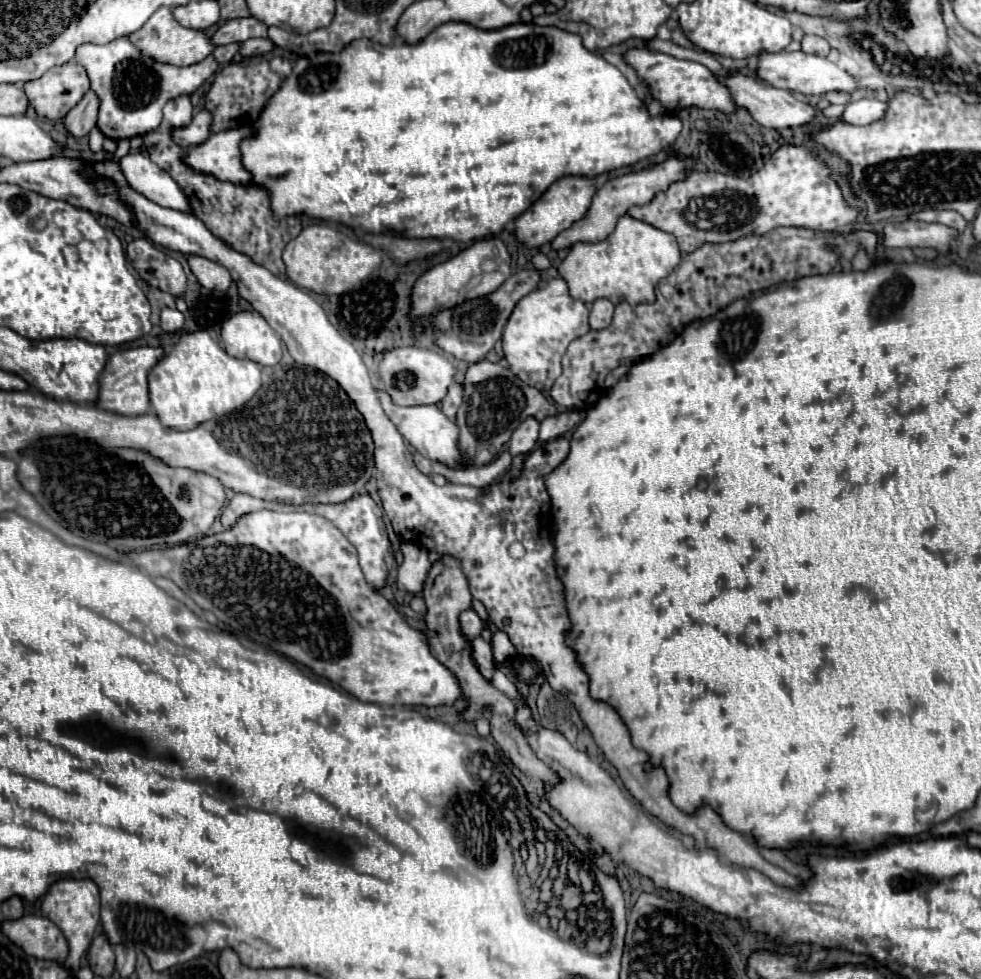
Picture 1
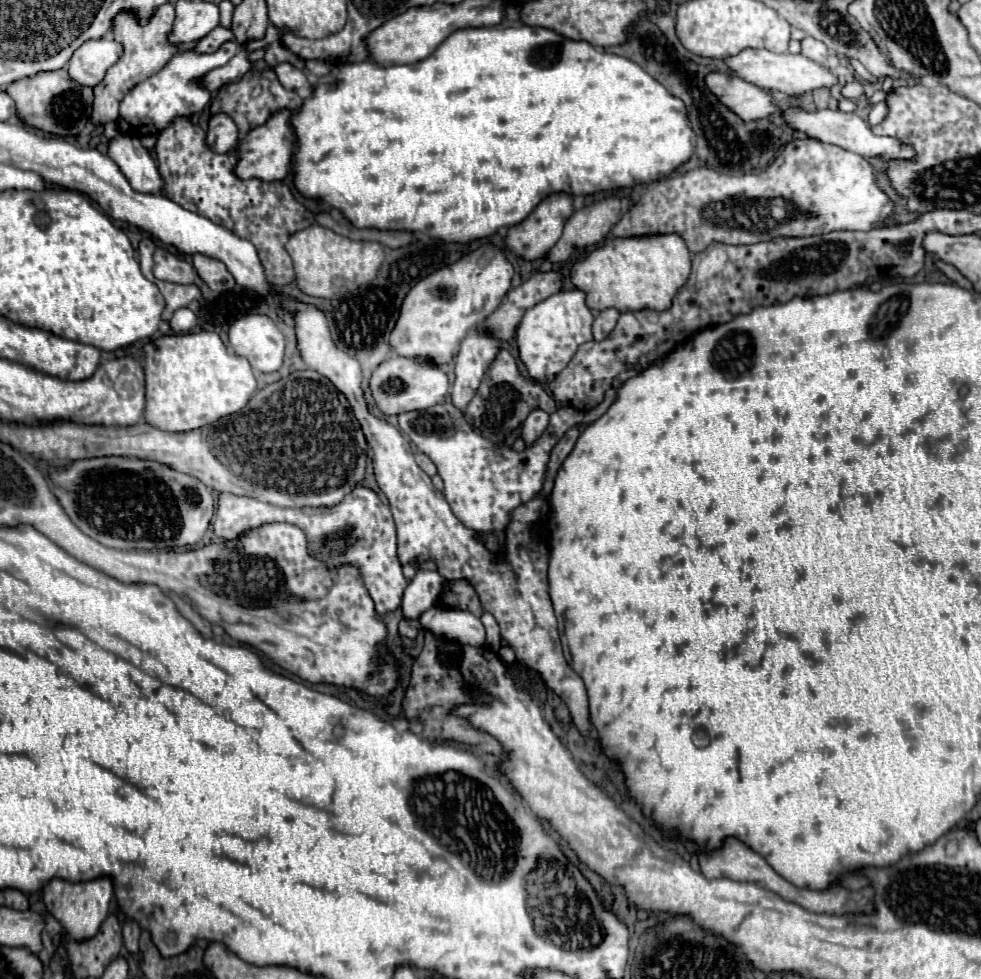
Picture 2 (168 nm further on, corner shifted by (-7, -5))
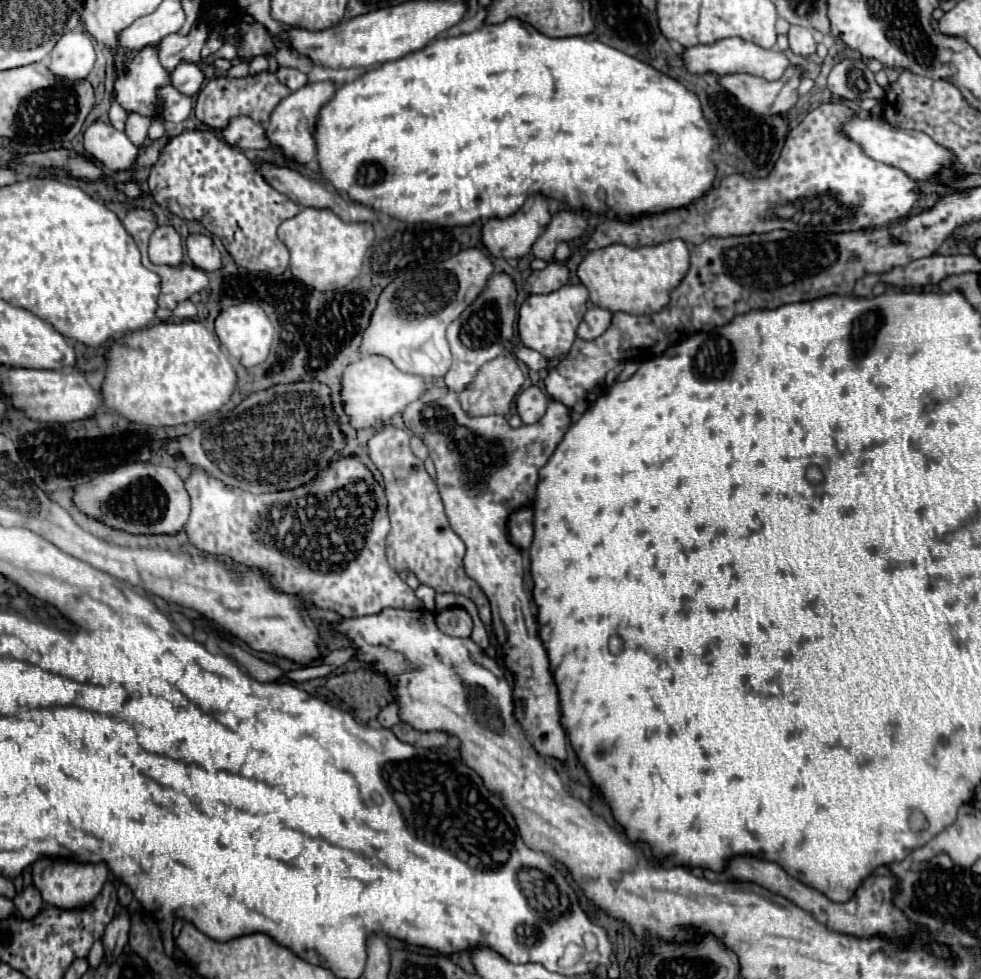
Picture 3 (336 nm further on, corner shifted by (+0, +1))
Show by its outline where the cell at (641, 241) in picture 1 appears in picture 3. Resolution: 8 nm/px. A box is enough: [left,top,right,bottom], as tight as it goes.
[577,240,689,314]

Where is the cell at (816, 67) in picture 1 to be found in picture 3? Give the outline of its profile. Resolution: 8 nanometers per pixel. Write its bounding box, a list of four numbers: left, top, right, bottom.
[683,38,791,80]

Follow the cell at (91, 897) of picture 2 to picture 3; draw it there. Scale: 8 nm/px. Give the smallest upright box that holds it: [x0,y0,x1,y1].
[33,858,109,910]

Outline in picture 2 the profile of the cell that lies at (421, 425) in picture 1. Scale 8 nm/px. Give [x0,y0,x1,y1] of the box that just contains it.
[400,402,582,552]

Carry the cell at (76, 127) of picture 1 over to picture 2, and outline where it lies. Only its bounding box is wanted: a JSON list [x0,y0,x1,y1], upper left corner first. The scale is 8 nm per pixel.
[92,4,180,124]

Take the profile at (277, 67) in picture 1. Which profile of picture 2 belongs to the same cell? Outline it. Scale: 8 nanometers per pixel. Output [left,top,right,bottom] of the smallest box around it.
[274,64,312,90]

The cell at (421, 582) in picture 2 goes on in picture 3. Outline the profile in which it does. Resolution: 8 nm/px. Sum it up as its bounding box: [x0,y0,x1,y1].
[415,584,435,612]

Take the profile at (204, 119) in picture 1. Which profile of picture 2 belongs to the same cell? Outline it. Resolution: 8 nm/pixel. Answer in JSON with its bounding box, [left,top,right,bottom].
[208,114,238,152]

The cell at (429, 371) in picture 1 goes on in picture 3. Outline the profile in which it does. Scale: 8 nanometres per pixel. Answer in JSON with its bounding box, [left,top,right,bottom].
[341,354,427,428]

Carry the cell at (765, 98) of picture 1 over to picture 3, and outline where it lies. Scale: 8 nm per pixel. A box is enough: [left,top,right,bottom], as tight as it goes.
[839,116,953,180]

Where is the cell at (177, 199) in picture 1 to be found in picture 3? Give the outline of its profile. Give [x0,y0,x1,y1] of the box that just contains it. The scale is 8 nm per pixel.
[83,122,139,172]

